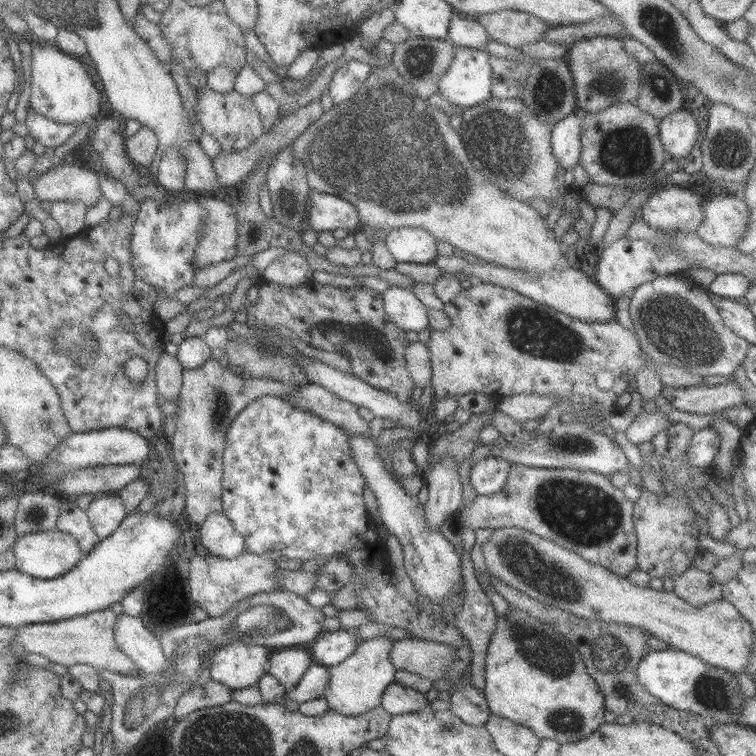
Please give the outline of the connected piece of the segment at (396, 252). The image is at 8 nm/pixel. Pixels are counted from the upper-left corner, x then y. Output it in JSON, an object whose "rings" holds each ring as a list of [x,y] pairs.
{"rings":[[[392,228],[387,230],[384,243],[396,262],[431,264],[439,255],[436,238],[423,228]]]}

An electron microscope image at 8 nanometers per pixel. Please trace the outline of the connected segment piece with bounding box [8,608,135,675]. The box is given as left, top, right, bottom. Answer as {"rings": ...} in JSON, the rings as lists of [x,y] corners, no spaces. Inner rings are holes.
{"rings":[[[109,608],[88,612],[70,619],[29,623],[15,627],[15,635],[8,642],[21,646],[25,652],[45,656],[50,662],[67,667],[87,664],[95,669],[105,669],[119,674],[134,674],[134,662],[121,652],[113,640],[113,625],[117,615]]]}

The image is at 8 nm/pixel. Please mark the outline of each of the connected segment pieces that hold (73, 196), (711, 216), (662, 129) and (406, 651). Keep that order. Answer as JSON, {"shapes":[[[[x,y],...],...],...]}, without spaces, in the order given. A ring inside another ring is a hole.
{"shapes":[[[[67,160],[35,175],[30,185],[38,202],[81,202],[88,208],[101,196],[98,180],[98,174],[90,168]]],[[[715,189],[709,202],[701,204],[702,221],[696,235],[711,246],[738,245],[748,225],[749,208],[744,200]]],[[[678,110],[664,116],[658,124],[659,138],[670,159],[685,159],[699,132],[691,110]]],[[[418,638],[394,639],[389,651],[389,660],[396,670],[417,674],[429,681],[445,678],[446,668],[452,663],[452,648],[439,642],[419,640]]]]}

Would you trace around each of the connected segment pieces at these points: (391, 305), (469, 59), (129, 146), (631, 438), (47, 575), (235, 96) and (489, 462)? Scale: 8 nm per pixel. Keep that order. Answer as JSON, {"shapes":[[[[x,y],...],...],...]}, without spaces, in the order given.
{"shapes":[[[[390,286],[382,293],[383,310],[388,319],[400,329],[421,332],[428,326],[428,308],[418,300],[410,289]]],[[[455,47],[453,63],[439,79],[438,92],[445,100],[469,108],[491,97],[491,66],[485,51]]],[[[146,126],[139,127],[138,131],[124,139],[128,159],[141,170],[149,166],[157,146],[155,133]]],[[[641,412],[625,429],[625,438],[631,444],[639,446],[643,442],[650,442],[660,431],[666,431],[669,418],[663,412]]],[[[56,529],[21,534],[16,539],[12,549],[15,558],[14,568],[20,573],[43,580],[51,580],[65,574],[83,556],[77,542],[69,534]]],[[[206,84],[195,88],[196,105],[193,117],[204,134],[209,134],[220,146],[220,152],[231,154],[247,148],[257,140],[265,129],[261,118],[250,96],[243,96],[233,90],[217,92],[211,90]]],[[[483,457],[469,470],[469,483],[476,494],[496,494],[506,483],[505,480],[511,466],[512,464],[503,458]]]]}

